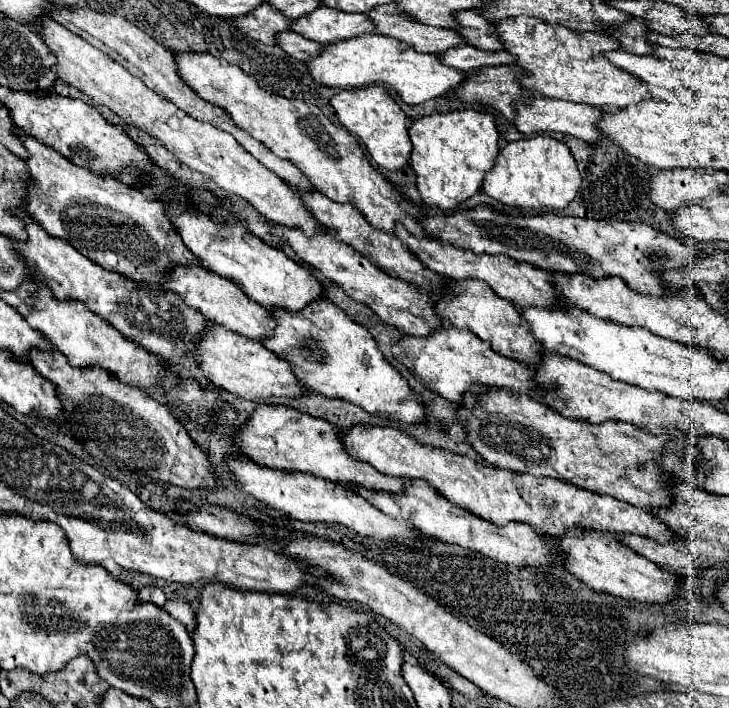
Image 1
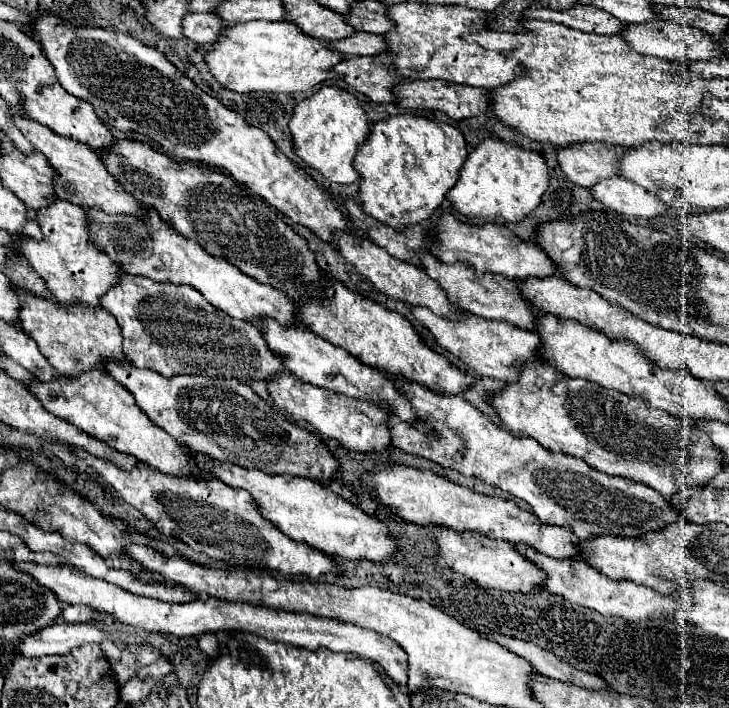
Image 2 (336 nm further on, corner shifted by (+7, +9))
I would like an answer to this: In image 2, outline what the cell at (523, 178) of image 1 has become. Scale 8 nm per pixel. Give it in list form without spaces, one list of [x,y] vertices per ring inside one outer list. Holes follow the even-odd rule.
[[[485,138],[467,156],[457,184],[447,194],[453,206],[467,218],[493,218],[505,222],[521,222],[525,214],[535,210],[541,196],[549,188],[549,170],[539,152],[521,146]]]

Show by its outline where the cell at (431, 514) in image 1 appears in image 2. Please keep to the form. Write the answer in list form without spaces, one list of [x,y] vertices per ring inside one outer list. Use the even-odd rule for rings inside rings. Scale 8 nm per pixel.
[[[517,544],[515,550],[525,556],[529,562],[537,564],[541,568],[541,572],[545,574],[543,586],[545,590],[549,590],[551,594],[559,594],[565,596],[569,602],[591,608],[601,612],[603,616],[623,616],[625,620],[633,622],[633,620],[669,620],[669,616],[673,614],[673,600],[665,598],[663,594],[653,592],[647,586],[635,584],[631,580],[611,580],[605,574],[597,572],[595,568],[587,566],[583,560],[557,560],[557,558],[549,558],[541,552],[537,552],[535,548],[529,548],[525,544]]]

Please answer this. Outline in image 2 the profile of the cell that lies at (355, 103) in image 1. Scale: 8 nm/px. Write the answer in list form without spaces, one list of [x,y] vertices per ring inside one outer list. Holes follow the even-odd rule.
[[[323,86],[311,98],[295,106],[289,128],[295,138],[295,152],[307,166],[319,170],[329,182],[351,184],[359,180],[359,172],[355,170],[353,160],[359,152],[359,146],[369,138],[371,124],[367,112],[361,108],[357,96],[351,90]]]

